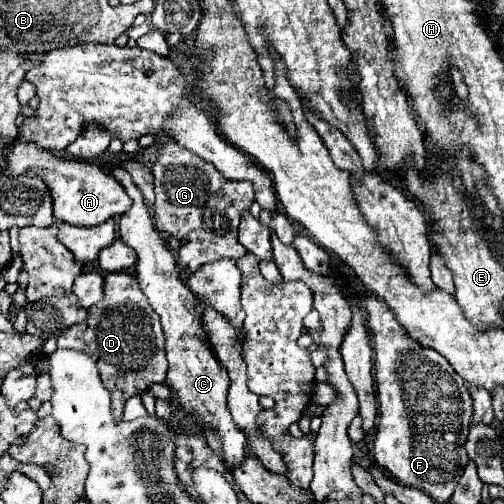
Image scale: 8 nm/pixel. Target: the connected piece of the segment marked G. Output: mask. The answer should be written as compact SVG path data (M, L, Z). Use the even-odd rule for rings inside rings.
M172 140L160 146L158 160L152 166L154 174L154 224L160 232L178 238L178 266L186 272L196 272L206 262L222 258L238 260L246 248L238 242L238 224L254 202L254 186L250 182L224 180L220 172L196 154L180 148Z

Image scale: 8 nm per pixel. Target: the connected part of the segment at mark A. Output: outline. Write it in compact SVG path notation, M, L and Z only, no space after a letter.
M18 140L2 156L6 160L2 176L32 174L46 182L54 198L54 218L60 222L70 222L76 226L96 226L106 222L108 218L120 218L130 208L130 198L122 190L122 184L116 178L110 178L110 174L104 174L92 162L64 160L50 150L42 150L34 144L24 144Z

